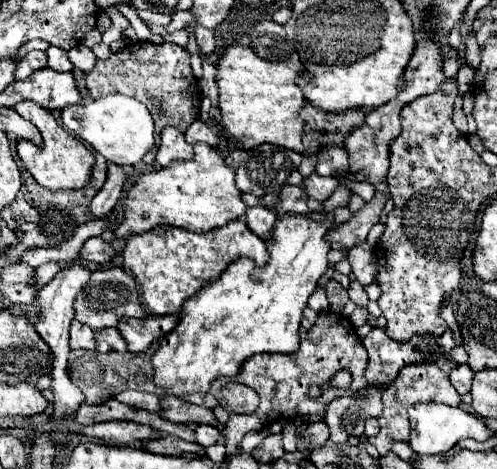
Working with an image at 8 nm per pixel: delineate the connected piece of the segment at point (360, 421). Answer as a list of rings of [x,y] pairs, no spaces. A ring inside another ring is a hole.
[[[367,386],[359,394],[349,398],[335,398],[325,414],[325,424],[329,426],[329,444],[347,444],[353,436],[363,436],[365,418],[375,418],[381,414],[381,390],[377,386]]]

